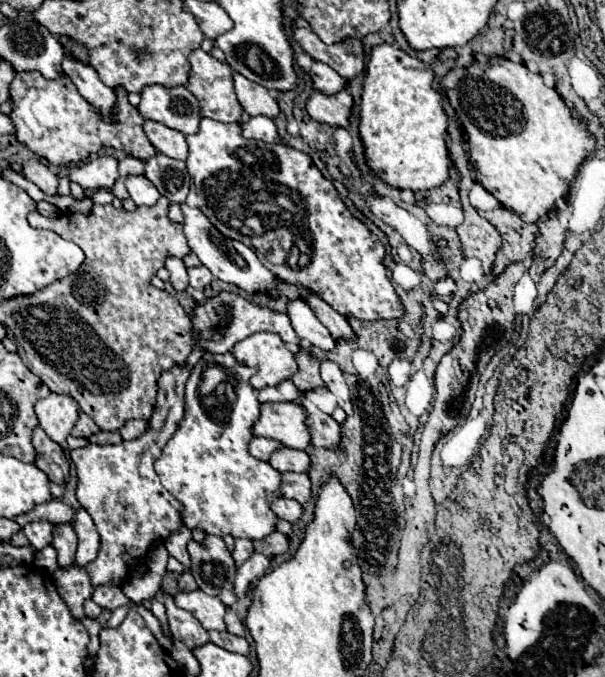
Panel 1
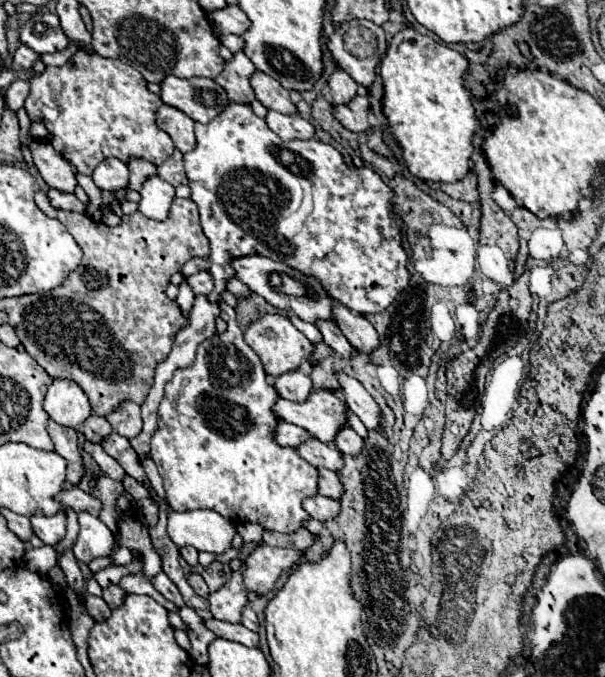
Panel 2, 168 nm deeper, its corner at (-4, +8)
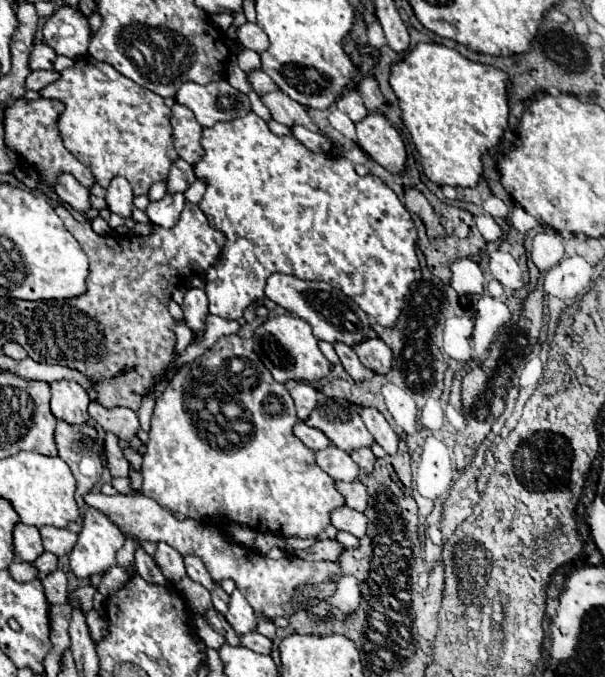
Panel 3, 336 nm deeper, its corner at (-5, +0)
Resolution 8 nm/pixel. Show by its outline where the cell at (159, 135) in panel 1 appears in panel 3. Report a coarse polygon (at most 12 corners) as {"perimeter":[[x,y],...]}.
{"perimeter":[[187,106],[171,108],[177,154],[195,164],[201,124]]}

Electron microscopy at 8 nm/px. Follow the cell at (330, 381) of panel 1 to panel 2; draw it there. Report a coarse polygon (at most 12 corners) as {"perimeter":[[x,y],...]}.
{"perimeter":[[346,374],[338,382],[348,408],[368,430],[382,432],[382,412],[366,388]]}

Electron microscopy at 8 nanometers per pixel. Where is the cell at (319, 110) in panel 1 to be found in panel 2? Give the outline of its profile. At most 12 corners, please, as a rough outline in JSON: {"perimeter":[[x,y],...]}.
{"perimeter":[[356,96],[334,106],[334,116],[352,132],[368,132],[370,102]]}

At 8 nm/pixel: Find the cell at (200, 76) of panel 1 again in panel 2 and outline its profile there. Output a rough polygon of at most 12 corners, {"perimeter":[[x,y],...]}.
{"perimeter":[[236,52],[216,78],[236,104],[250,104],[256,66]]}

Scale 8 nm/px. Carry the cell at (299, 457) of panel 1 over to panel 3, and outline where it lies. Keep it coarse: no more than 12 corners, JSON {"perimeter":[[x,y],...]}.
{"perimeter":[[337,446],[317,450],[317,464],[333,480],[353,482],[359,466]]}

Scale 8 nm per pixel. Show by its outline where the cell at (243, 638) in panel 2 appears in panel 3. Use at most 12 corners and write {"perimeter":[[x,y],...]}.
{"perimeter":[[259,632],[239,636],[241,646],[259,654],[271,652],[271,640]]}

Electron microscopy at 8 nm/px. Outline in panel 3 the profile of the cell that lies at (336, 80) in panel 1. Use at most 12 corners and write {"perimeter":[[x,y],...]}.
{"perimeter":[[357,90],[341,94],[337,108],[353,122],[367,116]]}

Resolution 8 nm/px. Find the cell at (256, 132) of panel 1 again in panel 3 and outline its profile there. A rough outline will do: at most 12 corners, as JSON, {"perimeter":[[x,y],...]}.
{"perimeter":[[291,126],[291,136],[311,152],[325,154],[331,142],[303,126]]}

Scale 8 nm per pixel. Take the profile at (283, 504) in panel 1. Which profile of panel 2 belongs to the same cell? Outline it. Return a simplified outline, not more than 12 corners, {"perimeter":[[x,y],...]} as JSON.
{"perimeter":[[324,496],[304,500],[304,510],[316,520],[340,514],[340,502]]}

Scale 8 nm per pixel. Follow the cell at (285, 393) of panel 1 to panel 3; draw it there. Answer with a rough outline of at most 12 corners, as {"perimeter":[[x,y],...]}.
{"perimeter":[[295,382],[289,388],[297,418],[305,420],[317,404],[311,384]]}

